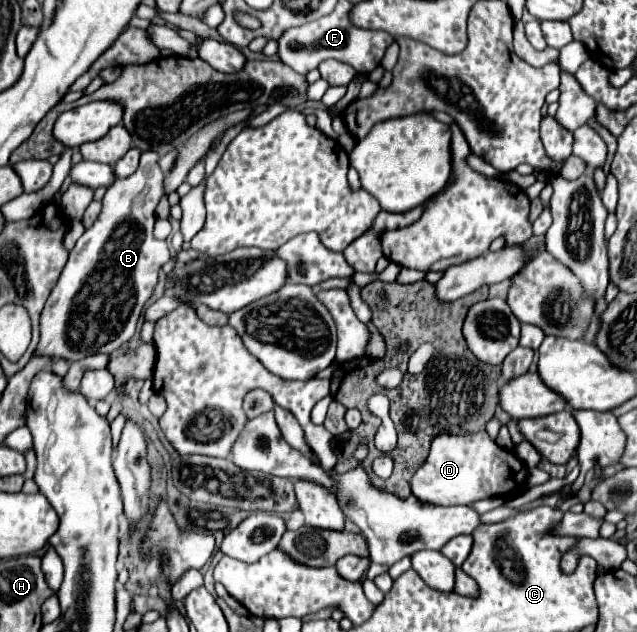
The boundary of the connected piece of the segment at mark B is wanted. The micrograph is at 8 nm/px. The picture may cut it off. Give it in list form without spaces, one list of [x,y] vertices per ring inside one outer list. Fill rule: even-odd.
[[[143,152],[139,160],[139,168],[135,174],[115,180],[109,186],[103,198],[103,210],[95,224],[85,230],[85,234],[77,240],[75,248],[69,254],[69,260],[53,288],[41,320],[39,330],[41,338],[33,352],[33,356],[49,356],[49,358],[63,358],[67,362],[83,360],[89,354],[111,354],[117,346],[123,346],[135,334],[137,320],[141,316],[143,304],[153,294],[157,284],[159,268],[171,260],[167,242],[157,240],[153,236],[155,224],[155,206],[163,196],[163,172],[159,168],[159,154],[157,152]]]

